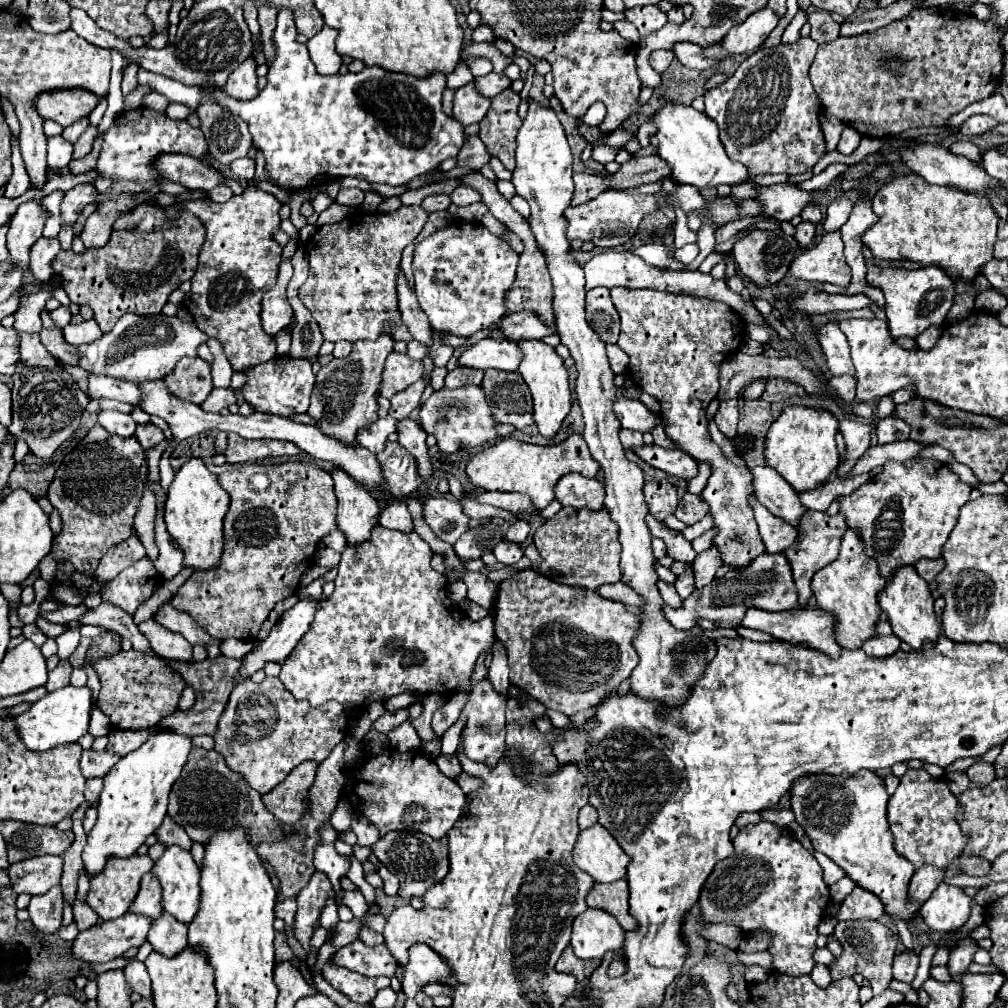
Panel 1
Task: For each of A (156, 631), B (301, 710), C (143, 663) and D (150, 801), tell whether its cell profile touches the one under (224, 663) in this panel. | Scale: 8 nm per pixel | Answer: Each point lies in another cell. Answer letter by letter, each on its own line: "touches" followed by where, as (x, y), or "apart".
A: touches (178, 660)
B: touches (225, 706)
C: touches (175, 671)
D: touches (174, 731)

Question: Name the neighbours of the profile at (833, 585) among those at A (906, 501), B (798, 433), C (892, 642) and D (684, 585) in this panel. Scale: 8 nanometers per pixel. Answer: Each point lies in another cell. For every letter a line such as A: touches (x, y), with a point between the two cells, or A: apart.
A: touches (866, 553)
B: apart
C: touches (866, 640)
D: apart

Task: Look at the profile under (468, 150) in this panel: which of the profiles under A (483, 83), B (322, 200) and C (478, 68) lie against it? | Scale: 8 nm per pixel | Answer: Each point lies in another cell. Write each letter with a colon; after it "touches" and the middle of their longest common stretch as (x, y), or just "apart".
A: apart
B: apart
C: apart

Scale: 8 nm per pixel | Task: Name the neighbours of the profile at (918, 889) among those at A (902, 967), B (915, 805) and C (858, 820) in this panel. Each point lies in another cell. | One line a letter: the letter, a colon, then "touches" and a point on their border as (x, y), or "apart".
A: apart
B: touches (929, 865)
C: touches (907, 892)

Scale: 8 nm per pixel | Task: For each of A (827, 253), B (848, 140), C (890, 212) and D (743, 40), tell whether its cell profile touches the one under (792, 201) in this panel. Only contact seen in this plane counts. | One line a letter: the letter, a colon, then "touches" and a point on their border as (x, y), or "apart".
A: apart
B: apart
C: apart
D: apart

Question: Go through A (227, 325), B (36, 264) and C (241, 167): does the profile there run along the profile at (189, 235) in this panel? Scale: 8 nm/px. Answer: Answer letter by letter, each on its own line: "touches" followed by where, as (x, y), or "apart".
A: touches (204, 237)
B: touches (52, 261)
C: apart

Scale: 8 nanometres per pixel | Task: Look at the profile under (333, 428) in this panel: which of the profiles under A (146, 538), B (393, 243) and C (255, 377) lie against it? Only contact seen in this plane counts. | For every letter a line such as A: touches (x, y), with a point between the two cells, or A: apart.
A: apart
B: touches (380, 333)
C: touches (310, 393)

